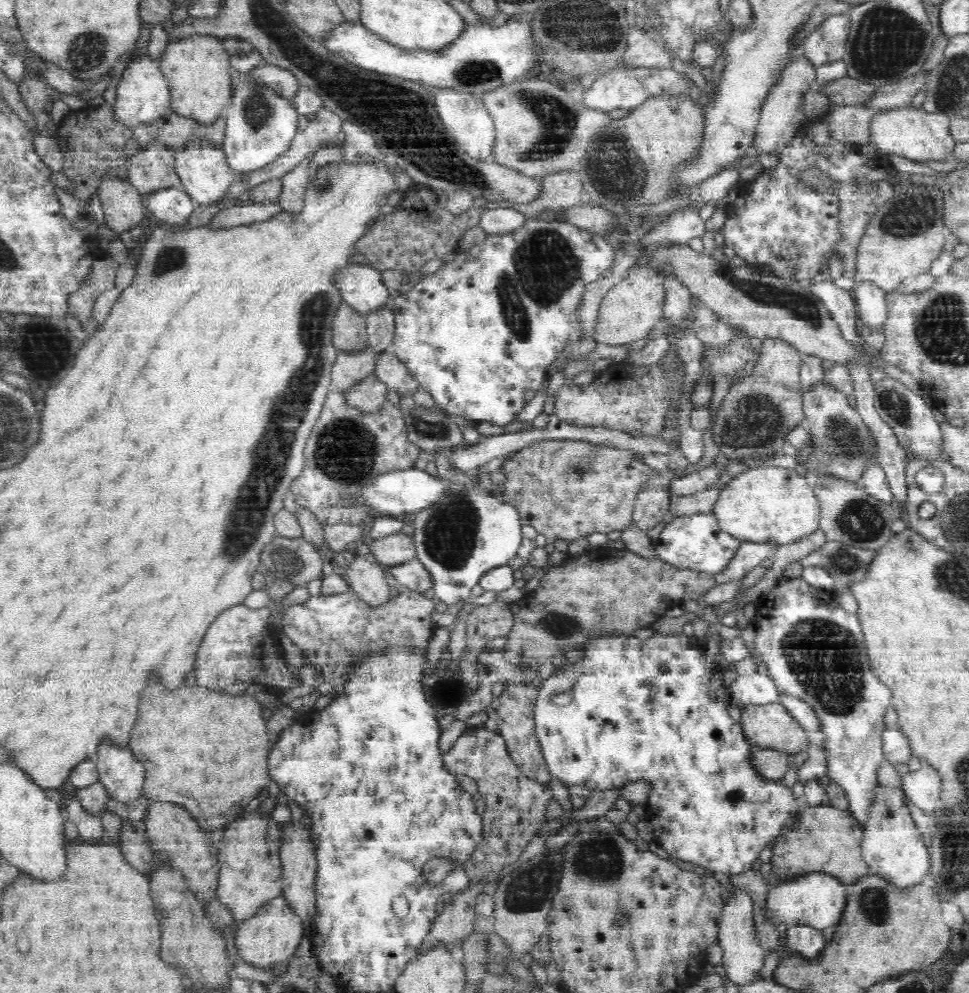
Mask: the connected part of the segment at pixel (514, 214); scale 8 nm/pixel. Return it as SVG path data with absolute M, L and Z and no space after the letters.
M500 204L487 208L483 212L479 226L487 234L502 234L520 228L526 221L527 218L520 211L514 210L511 206Z

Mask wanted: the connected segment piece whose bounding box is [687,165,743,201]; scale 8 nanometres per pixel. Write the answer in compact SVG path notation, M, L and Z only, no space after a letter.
M740 165L732 168L732 170L726 168L724 172L722 171L711 179L705 180L704 184L701 184L687 200L708 201L728 196L732 188L740 187L740 170L742 169Z

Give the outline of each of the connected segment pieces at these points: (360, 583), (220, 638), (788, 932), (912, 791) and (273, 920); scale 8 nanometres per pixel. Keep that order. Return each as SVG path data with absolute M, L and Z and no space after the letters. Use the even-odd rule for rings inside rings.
M363 557L346 567L344 577L353 592L373 610L384 608L396 593L393 581L386 578L386 568Z
M244 602L230 606L220 612L212 624L208 625L194 656L195 684L212 692L222 693L230 684L261 684L264 688L280 696L284 690L302 686L300 671L290 666L282 656L282 646L276 640L274 625L270 626L271 610L248 608Z
M794 922L781 929L782 943L806 958L820 954L826 948L826 938L822 936L822 929L814 928L808 923Z
M922 766L916 771L909 771L903 776L905 796L912 800L926 814L941 808L941 778L938 771Z
M282 895L269 899L256 914L239 922L234 938L238 958L257 969L272 969L276 963L286 961L298 952L296 950L304 939L303 928L296 913L290 909Z

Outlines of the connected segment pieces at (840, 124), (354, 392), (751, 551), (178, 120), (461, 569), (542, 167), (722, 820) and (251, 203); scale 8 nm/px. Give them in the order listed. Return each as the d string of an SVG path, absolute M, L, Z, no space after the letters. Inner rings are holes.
M848 104L834 109L830 118L833 136L844 142L866 143L871 138L874 120L890 108L865 104Z
M373 373L364 376L350 388L341 391L348 404L363 410L372 412L376 410L384 400L387 400L387 386L380 382Z
M744 541L738 544L736 552L728 560L728 564L720 570L714 572L713 577L716 583L726 584L742 580L748 572L767 558L767 553L776 548L768 543L753 543Z
M171 109L152 123L140 123L130 126L133 138L143 148L150 140L158 139L168 147L178 151L192 138L199 136L222 144L228 128L228 117L225 110L221 116L211 124L204 124L196 119L174 113Z
M473 479L471 482L464 482L464 484L450 484L447 483L445 486L445 492L443 496L431 506L424 508L423 510L414 512L414 522L410 519L410 525L414 529L414 543L415 549L417 550L417 559L422 562L422 564L432 573L434 584L432 587L432 592L434 592L434 601L440 608L446 611L455 611L462 603L469 603L472 599L471 588L478 584L478 580L488 568L494 568L494 566L500 566L500 564L507 564L507 560L510 560L514 554L517 554L517 550L522 542L523 538L523 521L520 511L516 509L516 505L504 501L504 496L498 498L492 494L494 486L489 485L489 487L482 487L479 479Z
M534 74L479 94L494 124L490 156L533 178L573 170L586 156L592 138L607 124L609 116L604 111L588 108L580 98L562 87L530 76Z
M602 631L602 634L590 636L584 644L580 644L580 649L584 651L583 657L578 662L563 660L564 664L560 668L554 667L553 674L543 680L538 688L535 700L535 731L540 742L541 751L545 756L550 772L558 777L567 786L580 785L591 790L614 789L626 784L628 781L644 781L648 783L648 794L646 794L644 819L647 819L658 843L672 857L682 861L693 862L706 868L709 874L714 872L729 872L730 874L749 874L754 863L758 861L758 856L768 844L786 834L794 826L794 822L802 814L806 802L803 797L796 798L792 788L788 788L783 779L766 778L760 774L759 768L755 765L755 745L748 741L741 723L736 722L730 714L728 707L731 704L731 696L724 680L722 680L722 668L718 660L708 660L704 654L704 648L694 644L684 631L676 634L660 634L654 631L650 638L642 639L625 632Z
M279 199L277 200L249 200L237 203L235 206L229 206L216 213L211 219L212 226L228 228L236 224L246 224L258 220L268 220L282 212Z

